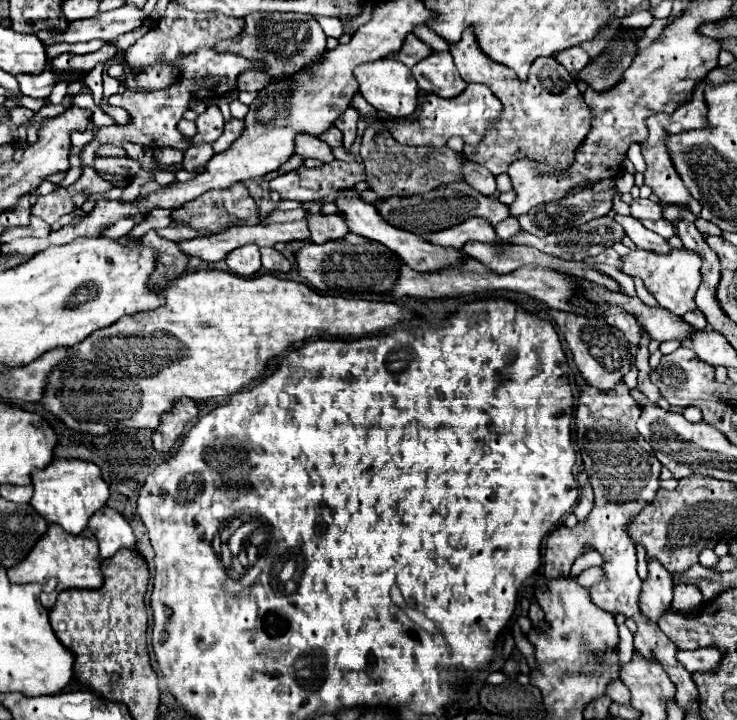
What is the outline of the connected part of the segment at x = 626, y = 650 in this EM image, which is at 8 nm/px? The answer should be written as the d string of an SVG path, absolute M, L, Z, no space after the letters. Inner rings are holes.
M620 625L620 641L618 641L618 659L620 659L620 665L630 663L634 653L636 653L636 649L632 645L632 633L628 631L626 625Z

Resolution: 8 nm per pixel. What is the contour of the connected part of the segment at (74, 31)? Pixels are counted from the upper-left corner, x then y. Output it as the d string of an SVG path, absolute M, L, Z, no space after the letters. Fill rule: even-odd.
M124 5L120 9L100 13L94 19L70 21L64 31L48 29L48 31L36 31L36 35L46 45L76 43L76 41L90 41L90 39L110 41L126 31L140 27L142 19L144 19L144 13L140 9L136 9L134 5Z

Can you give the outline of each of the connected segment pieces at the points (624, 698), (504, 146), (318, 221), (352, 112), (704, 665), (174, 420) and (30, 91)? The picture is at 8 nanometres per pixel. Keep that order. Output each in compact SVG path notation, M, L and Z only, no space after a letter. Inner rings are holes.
M614 679L612 683L608 683L606 695L616 701L616 703L628 703L630 695L628 695L628 687L624 687L624 683L620 683L620 679Z
M472 27L462 33L462 39L450 45L454 65L468 83L486 83L494 95L502 101L504 113L500 121L486 131L486 137L480 145L466 145L464 157L474 161L494 175L500 175L516 159L538 159L548 171L562 171L574 161L574 151L580 145L580 139L590 131L590 107L582 99L582 91L572 81L570 73L560 67L554 57L540 57L532 63L528 79L516 79L516 73L502 63L488 59L480 53L480 45Z
M306 203L304 209L310 211L306 217L310 223L310 233L312 233L312 243L326 243L334 239L342 239L348 233L348 225L344 223L342 217L338 215L322 215L320 213L320 203Z
M348 107L334 123L344 133L344 147L346 149L350 149L350 145L356 139L356 123L358 123L358 119L360 119L360 113L354 107Z
M714 647L696 649L696 651L678 651L678 661L686 665L690 673L710 671L710 669L716 669L716 665L720 663L720 651L716 651Z
M178 399L174 409L162 417L160 427L154 431L154 449L158 451L170 451L174 443L184 433L186 425L198 417L196 401L192 399Z
M46 67L46 71L42 71L40 75L20 75L20 77L18 77L22 95L42 97L42 99L50 95L52 85L54 85L56 81L58 81L58 79L54 79L50 67Z

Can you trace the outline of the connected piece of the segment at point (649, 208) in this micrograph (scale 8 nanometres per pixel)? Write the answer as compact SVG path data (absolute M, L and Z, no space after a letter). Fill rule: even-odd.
M634 199L630 207L632 207L632 217L636 219L652 219L652 221L662 219L662 207L652 199Z

